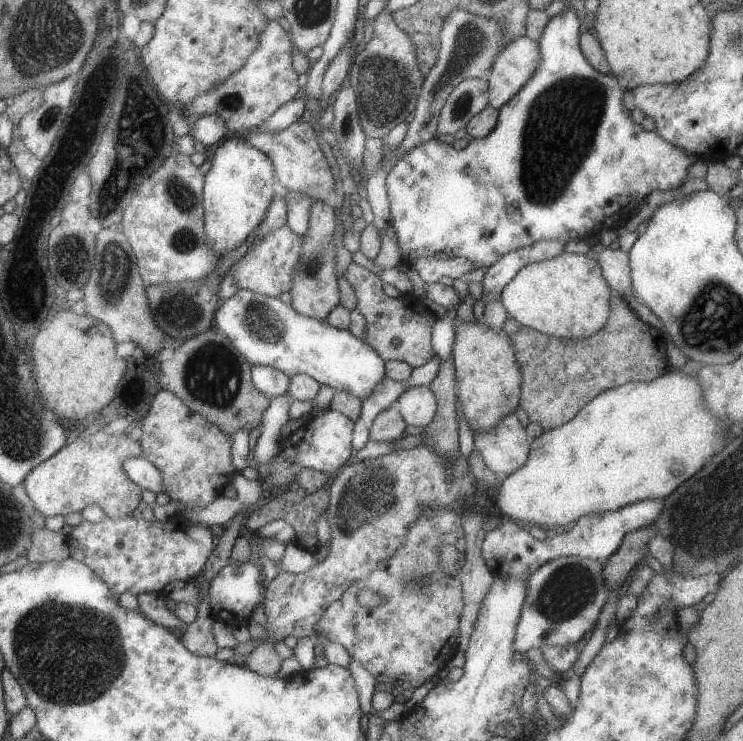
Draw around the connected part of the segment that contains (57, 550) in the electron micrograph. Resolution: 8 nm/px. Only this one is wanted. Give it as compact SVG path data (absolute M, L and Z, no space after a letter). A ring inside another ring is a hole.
M38 526L30 532L30 548L26 558L30 563L61 561L68 557L66 536Z

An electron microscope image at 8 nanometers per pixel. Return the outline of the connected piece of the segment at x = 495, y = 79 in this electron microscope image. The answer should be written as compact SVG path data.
M525 36L510 41L494 57L487 80L488 105L499 109L528 81L540 62L538 44Z

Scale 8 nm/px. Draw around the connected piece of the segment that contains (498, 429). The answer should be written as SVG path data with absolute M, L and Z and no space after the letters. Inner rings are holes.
M514 412L505 416L491 431L473 433L474 448L487 469L497 476L515 473L526 464L530 441Z

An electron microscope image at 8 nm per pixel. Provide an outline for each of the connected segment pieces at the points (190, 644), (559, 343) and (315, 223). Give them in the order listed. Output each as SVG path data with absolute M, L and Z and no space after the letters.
M201 600L196 608L197 617L179 634L181 645L194 656L213 657L218 650L211 633L215 616L207 602Z
M612 294L611 304L609 308L609 315L606 319L605 325L603 325L598 332L595 332L593 336L587 336L581 338L581 340L565 339L564 337L553 337L552 335L545 335L538 331L532 330L525 326L519 326L518 329L508 327L506 338L509 340L510 346L514 351L514 358L516 359L518 370L521 376L520 383L520 396L518 406L526 413L528 417L528 423L537 424L541 426L541 429L545 431L554 430L566 424L569 420L576 417L577 412L587 403L590 402L595 396L606 392L608 389L619 387L628 381L651 381L656 377L662 376L669 370L668 359L666 358L666 343L665 335L662 331L653 328L649 324L642 322L631 308L626 304L625 300L619 294Z
M313 201L308 211L308 232L305 237L301 237L300 258L296 270L291 274L291 286L288 291L295 312L319 321L325 320L327 314L339 305L333 261L334 247L331 242L334 226L332 206L322 201Z

